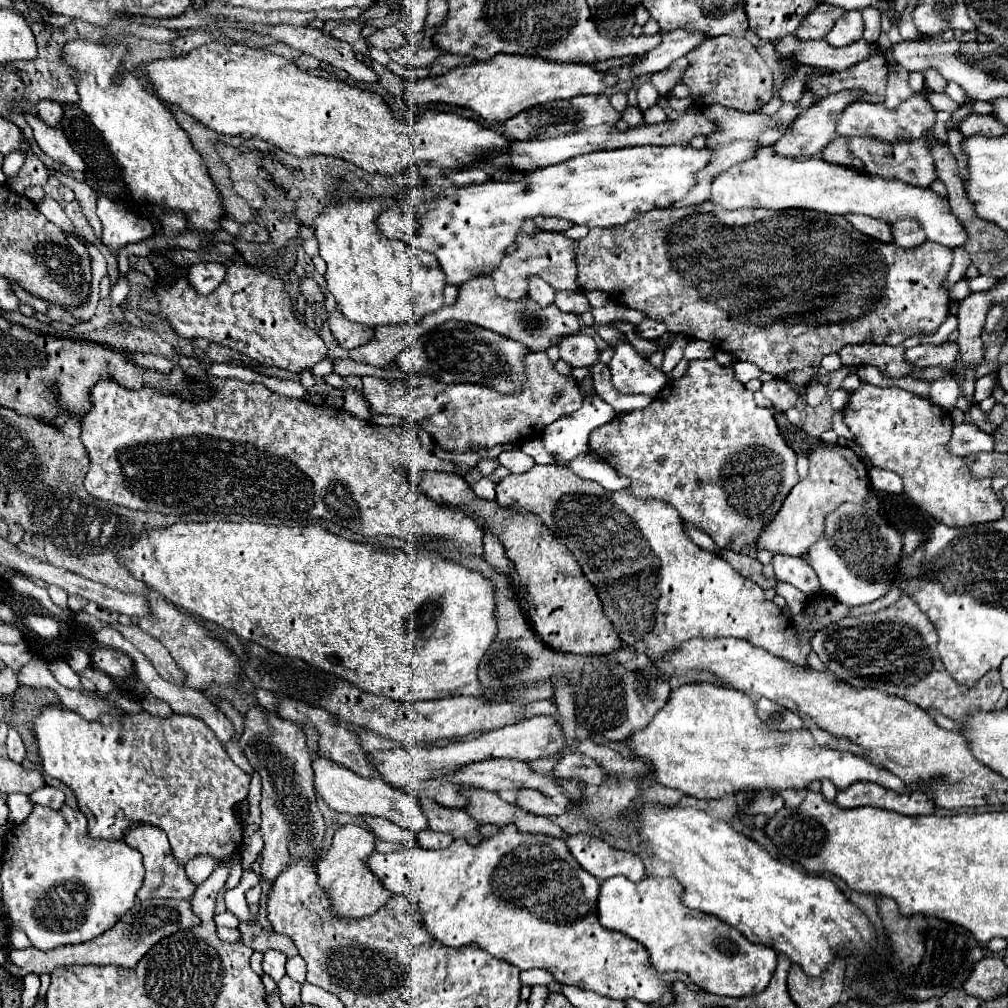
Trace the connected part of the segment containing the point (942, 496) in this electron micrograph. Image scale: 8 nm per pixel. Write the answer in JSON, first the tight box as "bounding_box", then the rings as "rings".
{"bounding_box":[843,383,1003,527],"rings":[[[861,383],[859,389],[849,393],[849,401],[843,409],[843,421],[853,433],[857,445],[865,451],[867,459],[879,467],[897,473],[903,479],[905,495],[923,511],[931,513],[937,521],[949,525],[949,527],[965,527],[975,523],[991,523],[1001,519],[1003,505],[997,499],[995,491],[991,489],[991,479],[981,481],[971,477],[971,471],[967,469],[967,463],[963,457],[957,457],[949,453],[947,441],[951,441],[951,413],[937,407],[929,399],[923,399],[919,395],[907,393],[897,387],[875,387],[869,383]]]}

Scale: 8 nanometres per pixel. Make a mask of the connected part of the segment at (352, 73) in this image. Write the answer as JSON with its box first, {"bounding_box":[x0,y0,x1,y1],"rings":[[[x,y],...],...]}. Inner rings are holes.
{"bounding_box":[249,25,377,83],"rings":[[[249,25],[249,29],[253,29],[255,33],[261,33],[261,35],[271,35],[277,41],[283,41],[283,43],[291,45],[293,49],[297,49],[301,53],[313,55],[319,61],[325,61],[325,63],[329,63],[329,65],[333,65],[337,69],[343,69],[343,71],[349,73],[349,77],[353,77],[357,81],[367,81],[367,83],[375,83],[377,81],[377,75],[373,73],[373,69],[355,59],[355,53],[353,53],[351,45],[345,43],[345,41],[335,39],[331,33],[323,33],[323,31],[313,29],[309,25],[301,25],[301,27],[293,27],[293,25]]]}

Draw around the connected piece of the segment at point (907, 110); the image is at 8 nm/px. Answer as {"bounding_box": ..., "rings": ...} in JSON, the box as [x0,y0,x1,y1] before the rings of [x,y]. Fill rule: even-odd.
{"bounding_box":[837,95,935,143],"rings":[[[915,95],[907,101],[903,101],[897,109],[887,109],[885,105],[871,105],[871,103],[865,103],[865,101],[857,101],[857,103],[851,103],[843,111],[843,115],[839,117],[837,135],[853,137],[855,133],[859,133],[859,135],[875,137],[875,139],[881,139],[881,141],[887,141],[887,143],[915,141],[923,135],[923,131],[931,129],[933,123],[935,123],[935,111],[921,95]]]}

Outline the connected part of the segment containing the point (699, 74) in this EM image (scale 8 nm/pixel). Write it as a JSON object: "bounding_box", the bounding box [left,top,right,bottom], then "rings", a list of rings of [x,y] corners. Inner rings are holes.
{"bounding_box":[683,37,773,111],"rings":[[[711,37],[691,53],[687,53],[689,59],[689,69],[683,75],[683,83],[691,89],[693,93],[693,105],[713,105],[719,103],[723,107],[733,107],[739,111],[755,111],[757,107],[765,105],[773,97],[773,71],[765,65],[763,57],[755,51],[755,47],[743,39],[743,37]]]}

